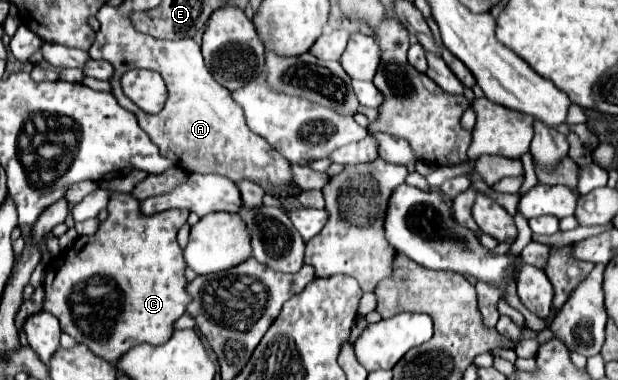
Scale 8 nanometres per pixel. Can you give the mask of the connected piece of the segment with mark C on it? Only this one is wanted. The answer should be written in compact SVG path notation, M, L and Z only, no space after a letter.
M115 192L109 200L109 206L107 206L107 220L103 220L97 228L97 232L93 236L79 236L75 240L75 244L65 250L61 256L57 256L55 260L49 262L47 270L45 270L45 280L43 280L43 288L45 288L45 302L43 302L43 310L57 316L59 318L59 324L61 324L61 330L67 332L71 338L75 338L77 342L83 342L89 346L89 350L101 358L105 358L107 362L115 364L127 350L131 350L133 346L137 344L165 344L171 334L173 334L173 322L185 314L185 306L189 304L189 294L185 294L185 260L183 260L183 250L181 246L177 244L177 232L179 228L187 222L187 216L189 212L187 210L165 210L165 212L157 212L157 214L151 214L151 216L145 216L139 208L139 200L133 198L131 194L121 194L121 192Z

